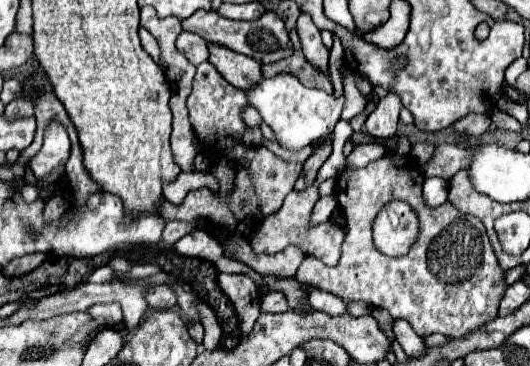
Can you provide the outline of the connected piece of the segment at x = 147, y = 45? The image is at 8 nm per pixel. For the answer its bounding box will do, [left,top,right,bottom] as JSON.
[138,28,160,62]

